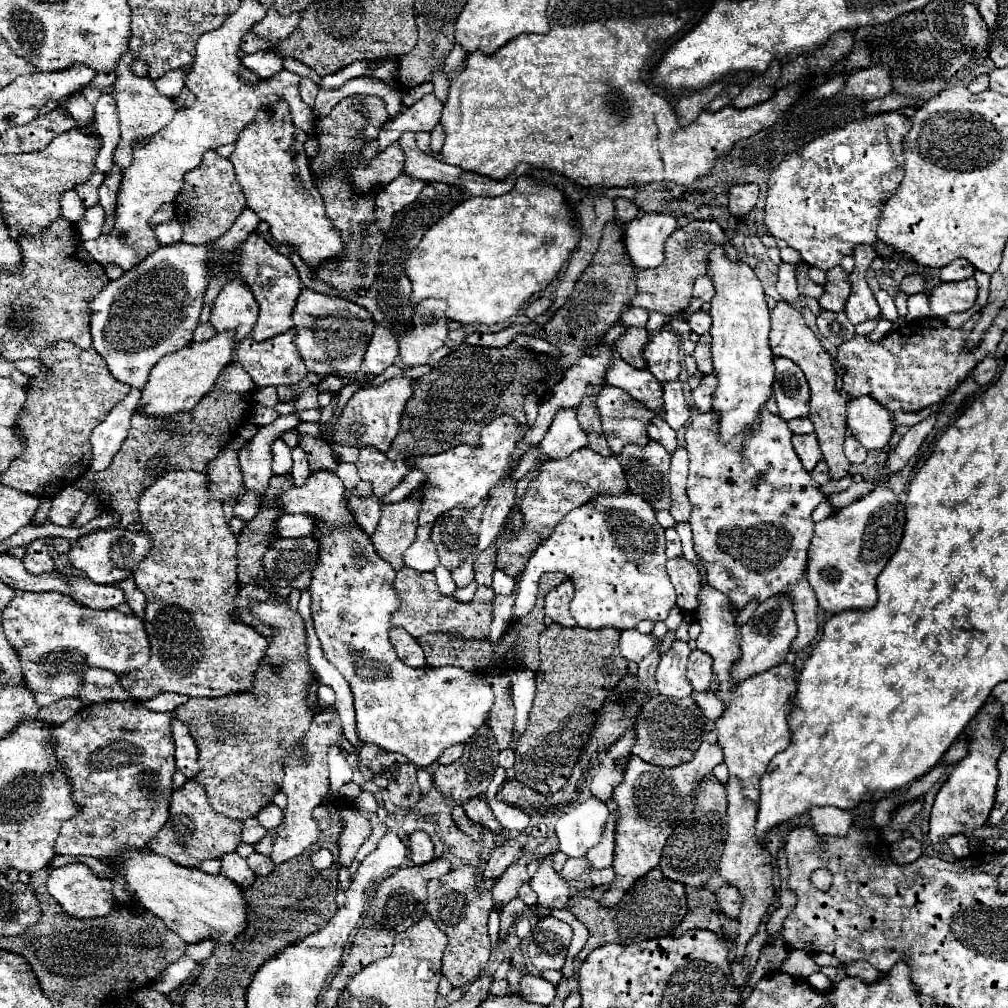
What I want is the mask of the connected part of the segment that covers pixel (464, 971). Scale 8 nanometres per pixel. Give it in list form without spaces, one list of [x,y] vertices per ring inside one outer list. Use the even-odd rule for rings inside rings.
[[[464,864],[442,878],[428,882],[428,904],[426,912],[436,920],[438,928],[446,932],[448,946],[442,956],[442,974],[446,974],[454,988],[468,984],[478,978],[490,958],[490,938],[488,938],[488,916],[494,910],[494,900],[490,890],[478,890],[478,866]]]

